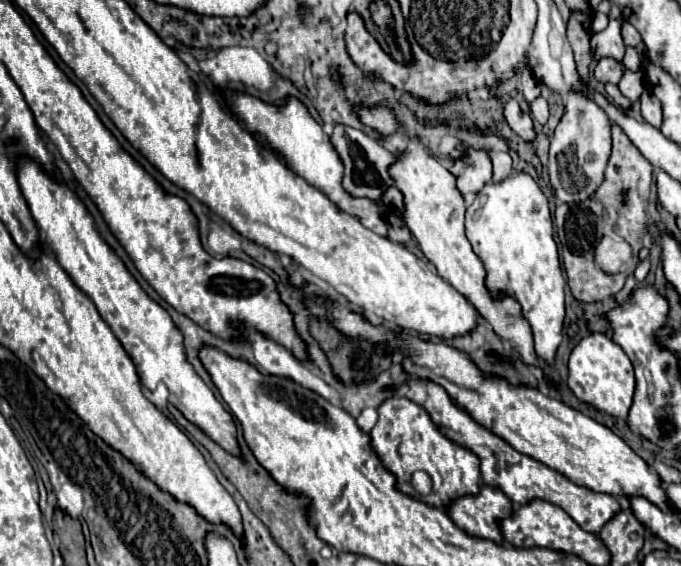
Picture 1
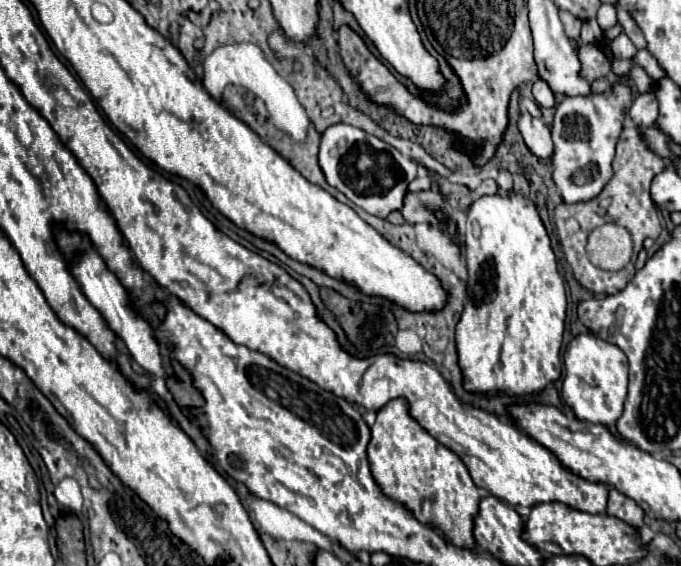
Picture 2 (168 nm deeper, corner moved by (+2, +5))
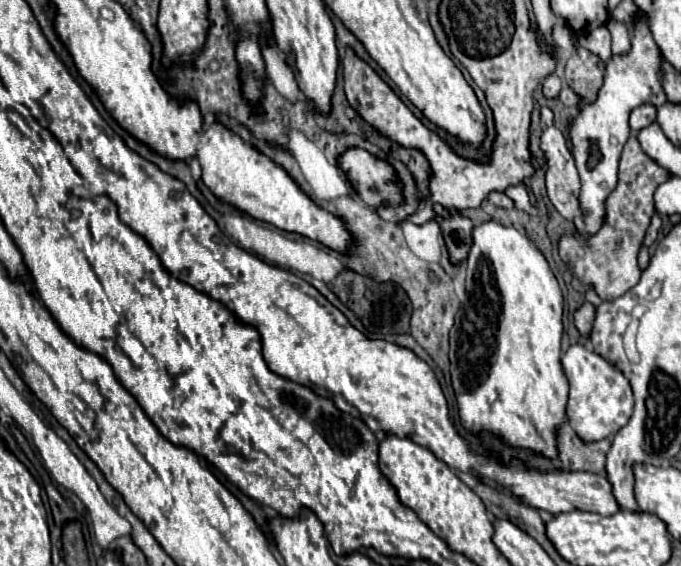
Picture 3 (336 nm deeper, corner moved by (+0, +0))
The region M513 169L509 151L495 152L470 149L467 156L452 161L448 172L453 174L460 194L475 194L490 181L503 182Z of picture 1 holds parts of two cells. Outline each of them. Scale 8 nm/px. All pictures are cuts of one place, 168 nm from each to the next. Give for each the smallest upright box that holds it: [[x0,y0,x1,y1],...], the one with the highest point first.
[[447,149,493,195],[490,151,513,182]]

